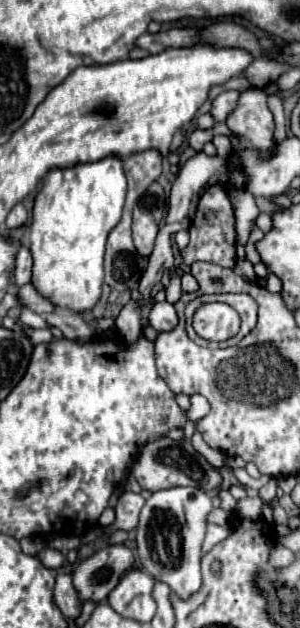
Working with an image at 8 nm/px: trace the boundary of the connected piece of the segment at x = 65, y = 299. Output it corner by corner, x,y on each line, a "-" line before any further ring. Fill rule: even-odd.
105,157
97,163
75,165
69,169
53,169
43,179
43,187
35,197
33,221
29,225
29,251
33,255
31,283
59,309
71,309
75,313
89,311
101,299
103,285
103,253
109,231
119,223
125,201
127,179
123,175
119,157

